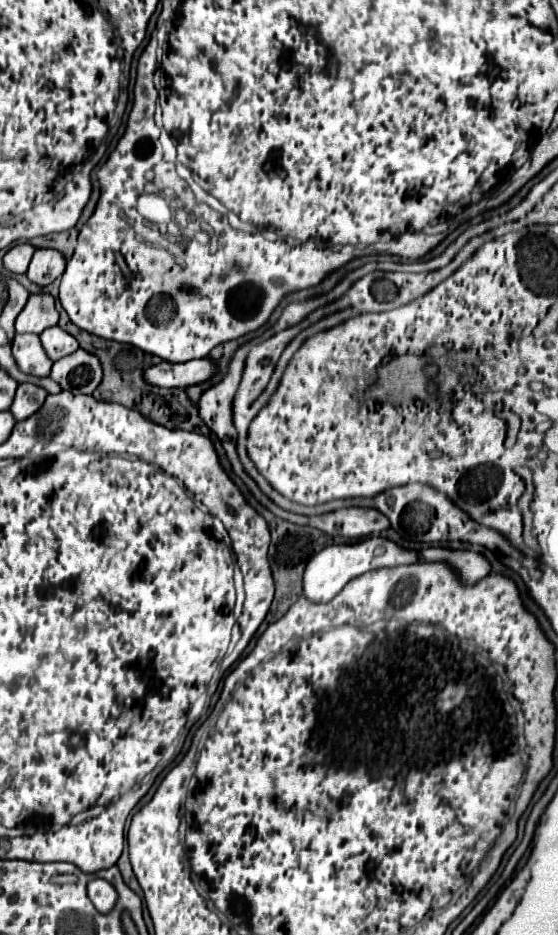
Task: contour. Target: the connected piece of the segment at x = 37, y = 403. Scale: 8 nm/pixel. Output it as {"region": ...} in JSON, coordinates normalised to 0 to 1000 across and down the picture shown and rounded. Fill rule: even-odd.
{"region":[[[34,411],[20,441],[30,449],[45,449],[48,445],[63,443],[84,426],[84,417],[63,411]]]}

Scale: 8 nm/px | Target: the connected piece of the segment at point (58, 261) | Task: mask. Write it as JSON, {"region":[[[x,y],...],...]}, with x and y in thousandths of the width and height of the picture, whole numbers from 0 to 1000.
{"region":[[[70,265],[59,272],[48,295],[52,295],[56,302],[63,302],[70,306],[84,306],[102,295],[109,295],[113,291],[116,291],[116,274],[113,274],[113,270],[91,267],[91,265]]]}

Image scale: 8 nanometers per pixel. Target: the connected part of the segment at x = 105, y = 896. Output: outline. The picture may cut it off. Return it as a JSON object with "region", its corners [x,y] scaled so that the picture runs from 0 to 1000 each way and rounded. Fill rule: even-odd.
{"region":[[[170,939],[170,941],[159,943],[156,952],[159,952],[163,965],[170,967],[170,971],[174,971],[177,975],[188,978],[188,975],[195,975],[195,973],[206,969],[210,956],[206,956],[206,952],[203,952],[203,948],[199,948],[195,943]]]}

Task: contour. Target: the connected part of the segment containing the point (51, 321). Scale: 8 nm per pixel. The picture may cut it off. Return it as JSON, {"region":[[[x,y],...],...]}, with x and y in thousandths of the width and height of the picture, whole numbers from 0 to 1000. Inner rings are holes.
{"region":[[[56,314],[27,344],[30,357],[73,357],[81,351],[102,349],[106,334],[91,314]]]}

